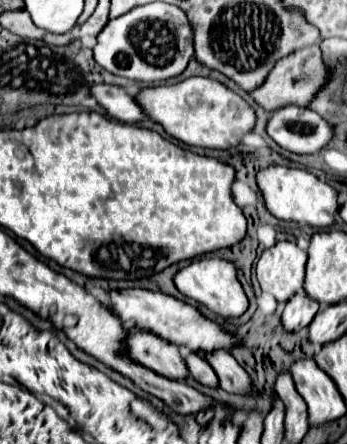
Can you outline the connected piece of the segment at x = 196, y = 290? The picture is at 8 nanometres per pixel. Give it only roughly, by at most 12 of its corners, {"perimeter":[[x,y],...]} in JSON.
{"perimeter":[[194,260],[174,276],[184,296],[222,318],[250,306],[236,266]]}

